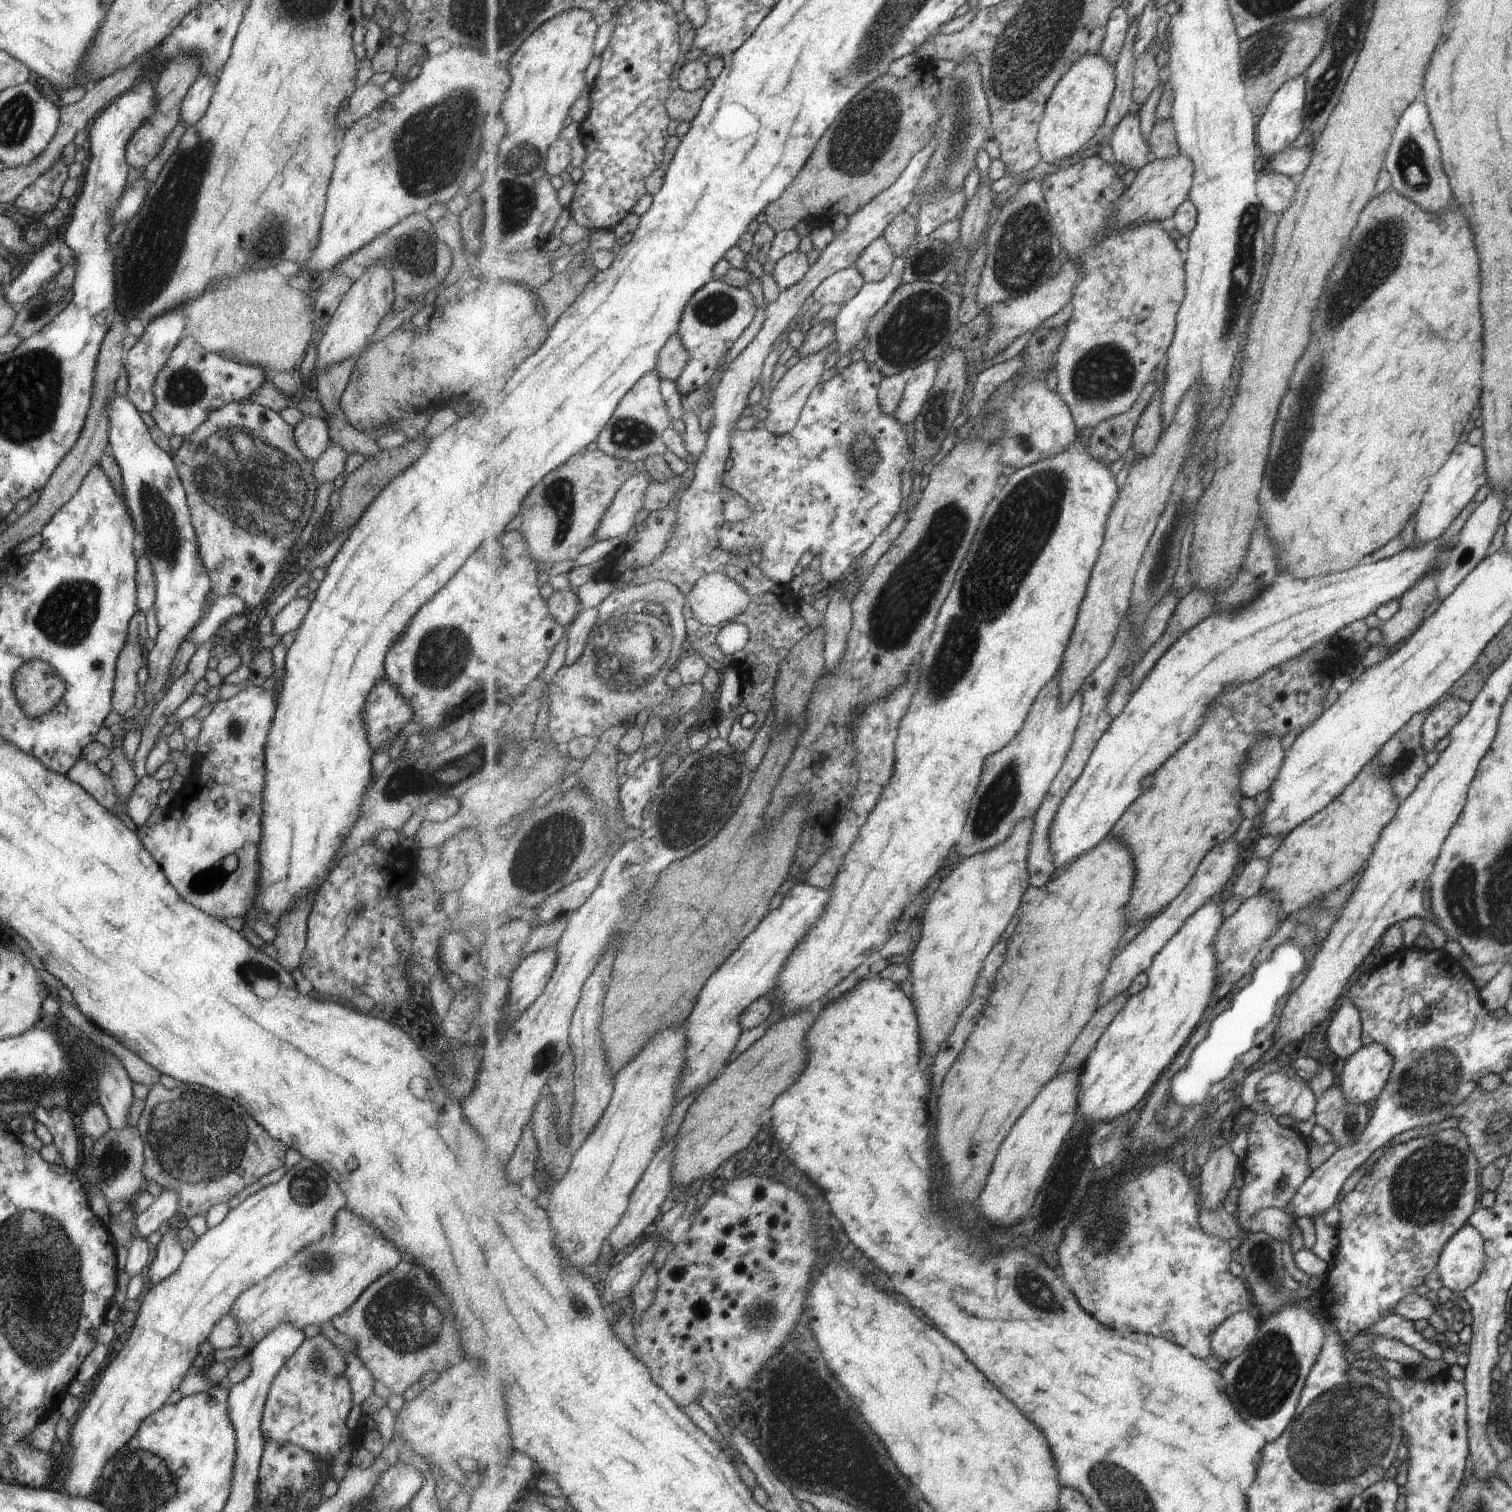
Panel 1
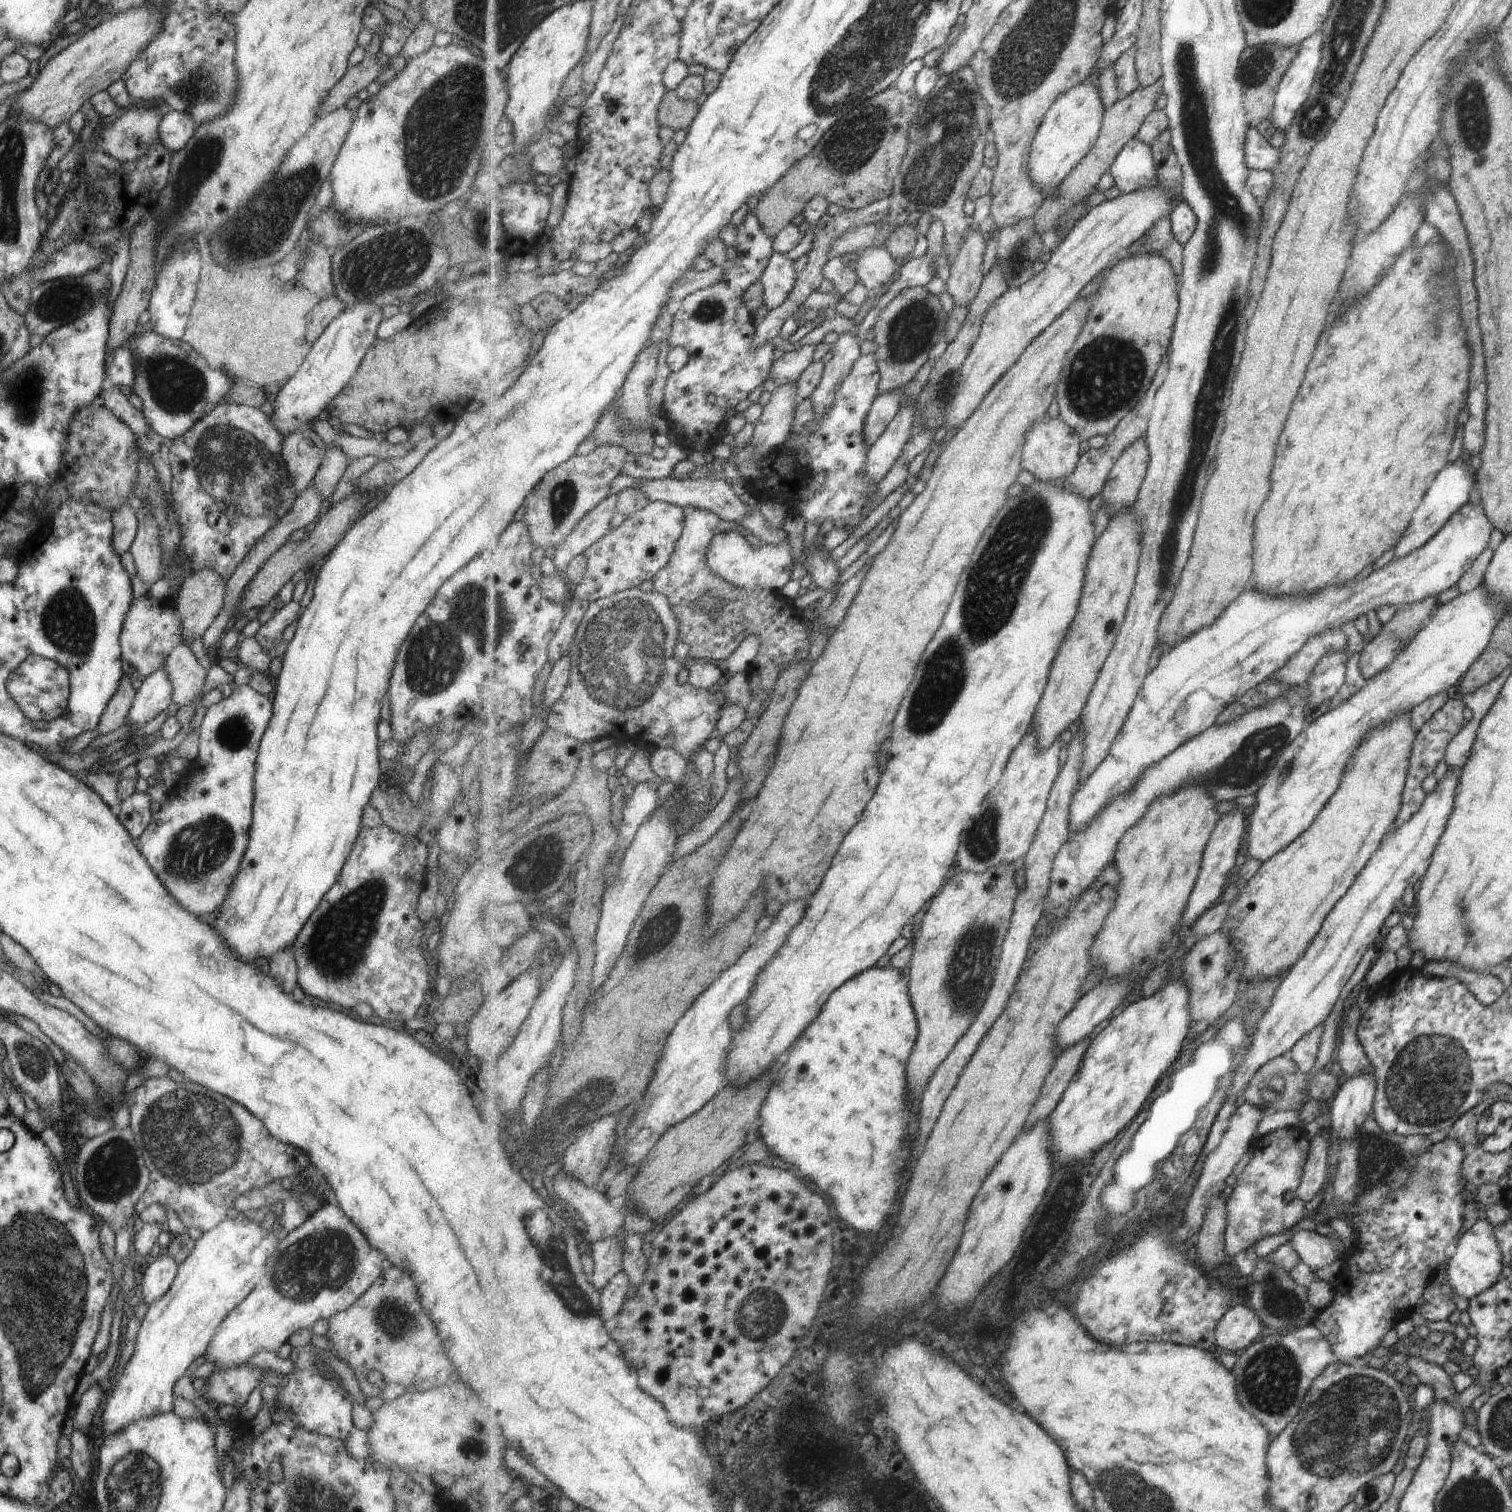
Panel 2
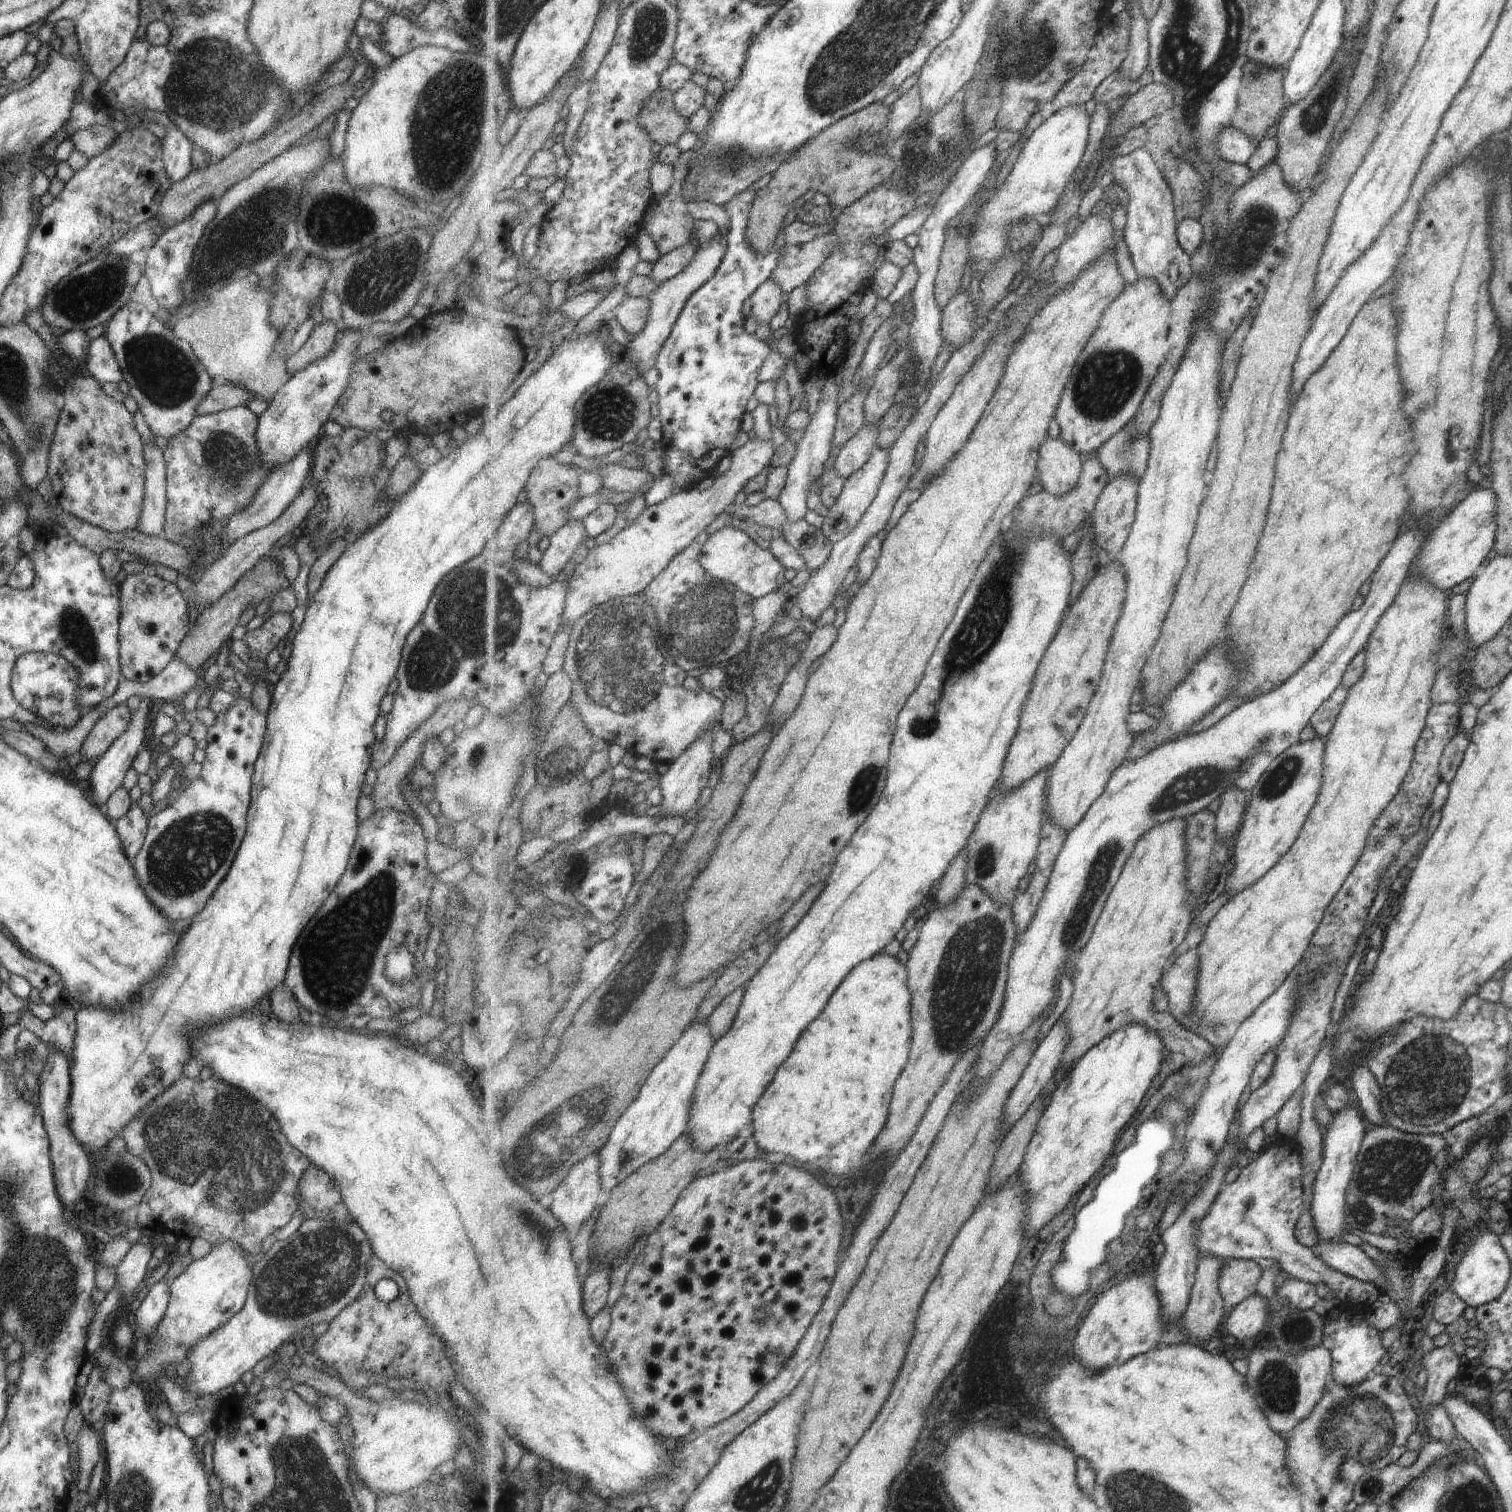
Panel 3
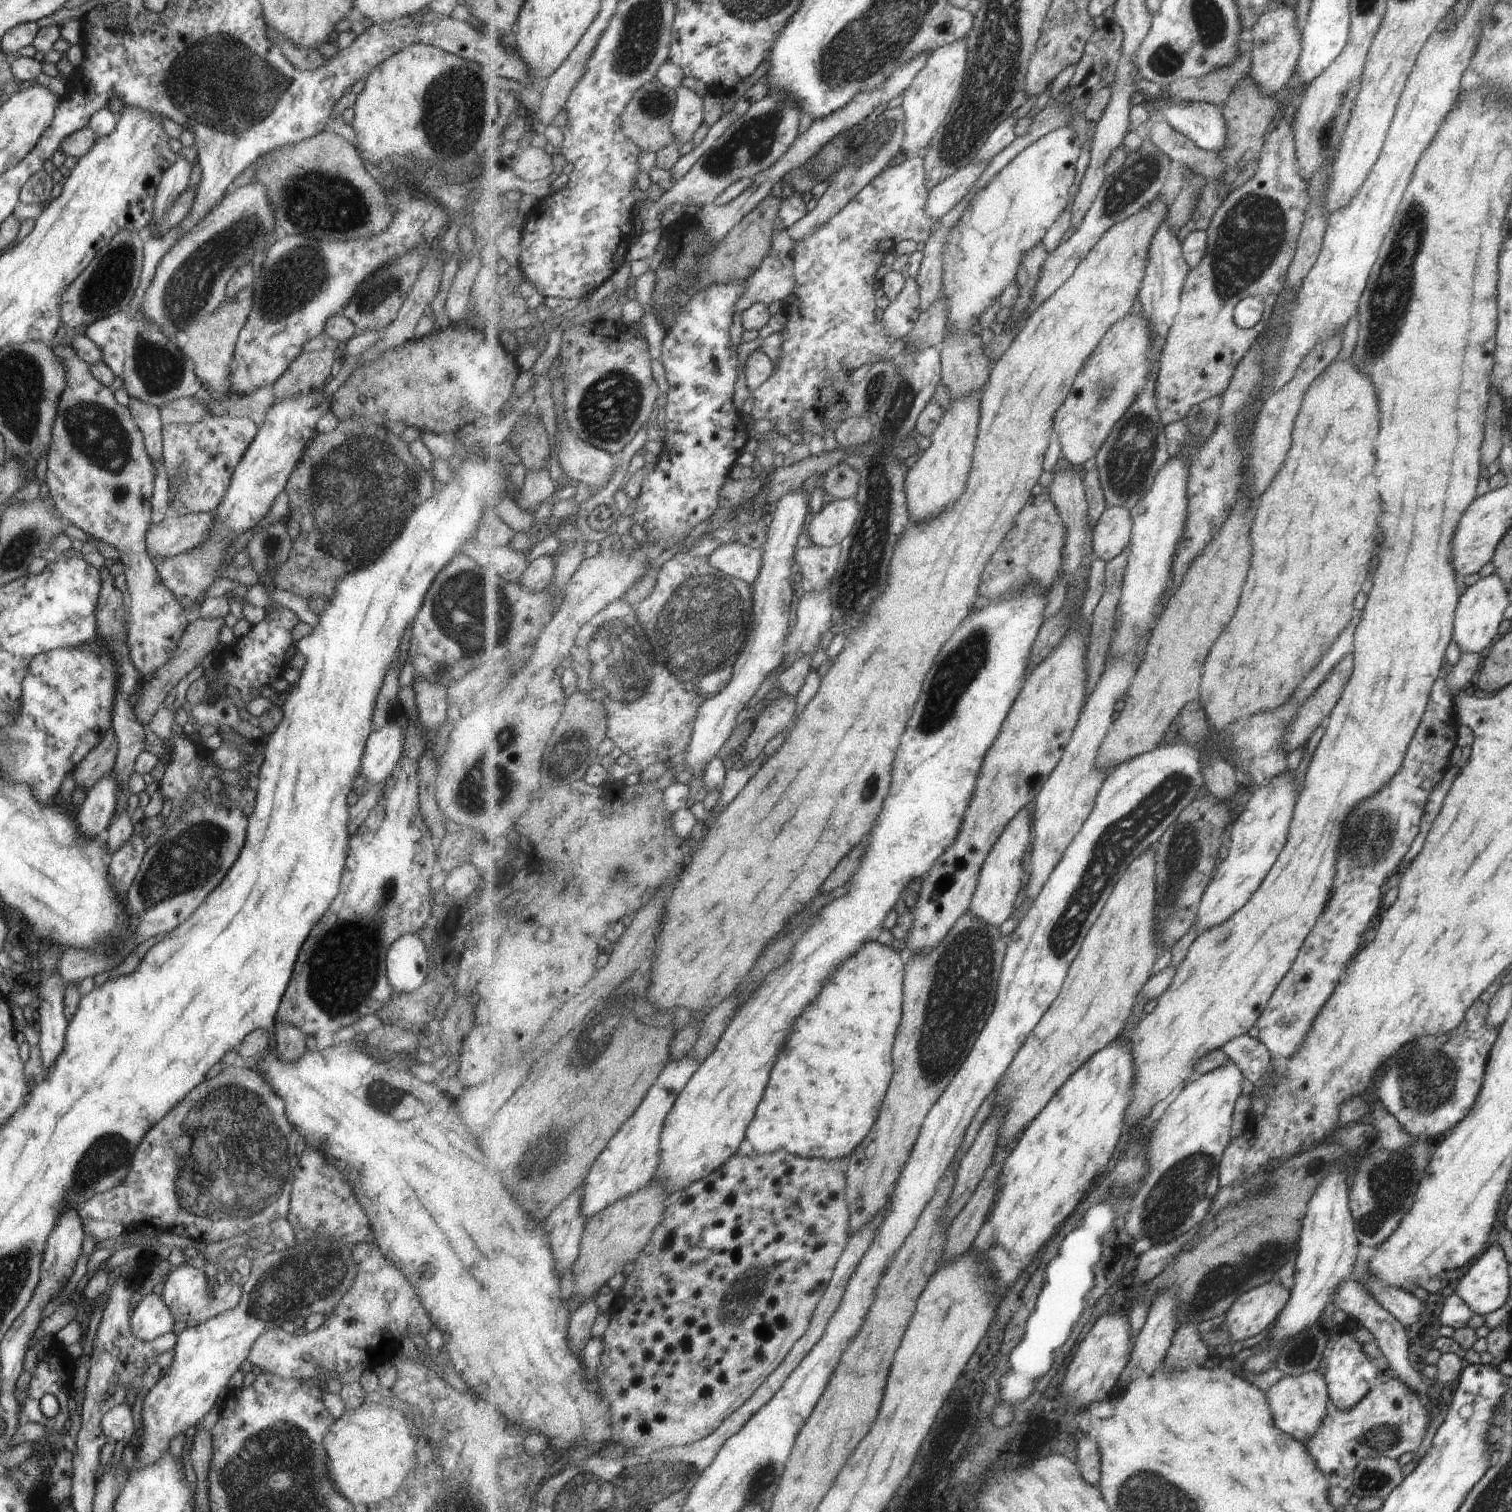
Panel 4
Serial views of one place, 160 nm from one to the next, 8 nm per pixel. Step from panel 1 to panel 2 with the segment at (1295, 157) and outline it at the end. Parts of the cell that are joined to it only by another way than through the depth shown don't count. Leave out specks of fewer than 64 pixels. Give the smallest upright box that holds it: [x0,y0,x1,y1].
[1245,127,1278,171]

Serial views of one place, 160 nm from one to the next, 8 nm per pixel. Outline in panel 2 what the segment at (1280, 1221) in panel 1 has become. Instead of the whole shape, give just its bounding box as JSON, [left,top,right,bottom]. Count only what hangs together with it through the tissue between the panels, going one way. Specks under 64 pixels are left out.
[1287,1231,1348,1273]

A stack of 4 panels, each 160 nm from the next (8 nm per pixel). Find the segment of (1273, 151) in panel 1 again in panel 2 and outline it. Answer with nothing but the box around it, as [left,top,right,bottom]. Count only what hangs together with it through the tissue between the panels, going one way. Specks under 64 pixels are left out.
[1270,30,1323,132]

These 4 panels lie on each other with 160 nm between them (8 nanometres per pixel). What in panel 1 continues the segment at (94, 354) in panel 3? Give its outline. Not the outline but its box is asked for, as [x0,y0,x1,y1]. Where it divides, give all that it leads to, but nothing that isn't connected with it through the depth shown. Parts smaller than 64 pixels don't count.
[122,305,185,414]

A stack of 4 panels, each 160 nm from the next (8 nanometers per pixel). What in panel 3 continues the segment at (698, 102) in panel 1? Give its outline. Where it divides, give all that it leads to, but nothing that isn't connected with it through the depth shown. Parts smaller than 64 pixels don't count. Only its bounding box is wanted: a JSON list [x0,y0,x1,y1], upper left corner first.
[640,89,687,146]

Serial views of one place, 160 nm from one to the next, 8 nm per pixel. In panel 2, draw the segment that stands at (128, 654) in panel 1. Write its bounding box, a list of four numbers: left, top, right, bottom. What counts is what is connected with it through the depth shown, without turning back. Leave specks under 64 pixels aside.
[96,675,136,734]

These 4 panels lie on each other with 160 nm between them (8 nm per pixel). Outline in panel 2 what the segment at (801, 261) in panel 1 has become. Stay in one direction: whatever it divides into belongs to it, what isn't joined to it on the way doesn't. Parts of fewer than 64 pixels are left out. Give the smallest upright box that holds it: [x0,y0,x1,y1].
[761,251,799,311]

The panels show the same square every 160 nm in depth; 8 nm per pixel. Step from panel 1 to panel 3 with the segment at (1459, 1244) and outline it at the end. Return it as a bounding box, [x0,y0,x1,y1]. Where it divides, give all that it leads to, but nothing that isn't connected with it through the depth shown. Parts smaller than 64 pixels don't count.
[1448,1231,1510,1308]

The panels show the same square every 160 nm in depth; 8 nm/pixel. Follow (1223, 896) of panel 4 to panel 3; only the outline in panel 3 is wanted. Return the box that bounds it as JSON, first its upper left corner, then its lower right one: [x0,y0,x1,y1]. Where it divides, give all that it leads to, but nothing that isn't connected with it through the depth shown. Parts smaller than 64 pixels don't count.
[1221,736,1325,899]

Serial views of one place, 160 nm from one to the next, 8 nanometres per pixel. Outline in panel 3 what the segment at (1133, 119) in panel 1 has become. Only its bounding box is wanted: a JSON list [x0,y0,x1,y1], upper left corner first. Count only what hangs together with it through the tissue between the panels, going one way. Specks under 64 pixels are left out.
[1111,149,1194,302]

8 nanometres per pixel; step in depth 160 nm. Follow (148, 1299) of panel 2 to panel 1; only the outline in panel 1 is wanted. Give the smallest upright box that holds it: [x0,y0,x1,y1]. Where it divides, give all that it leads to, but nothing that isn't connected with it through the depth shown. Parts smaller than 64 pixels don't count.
[146,1230,184,1285]

